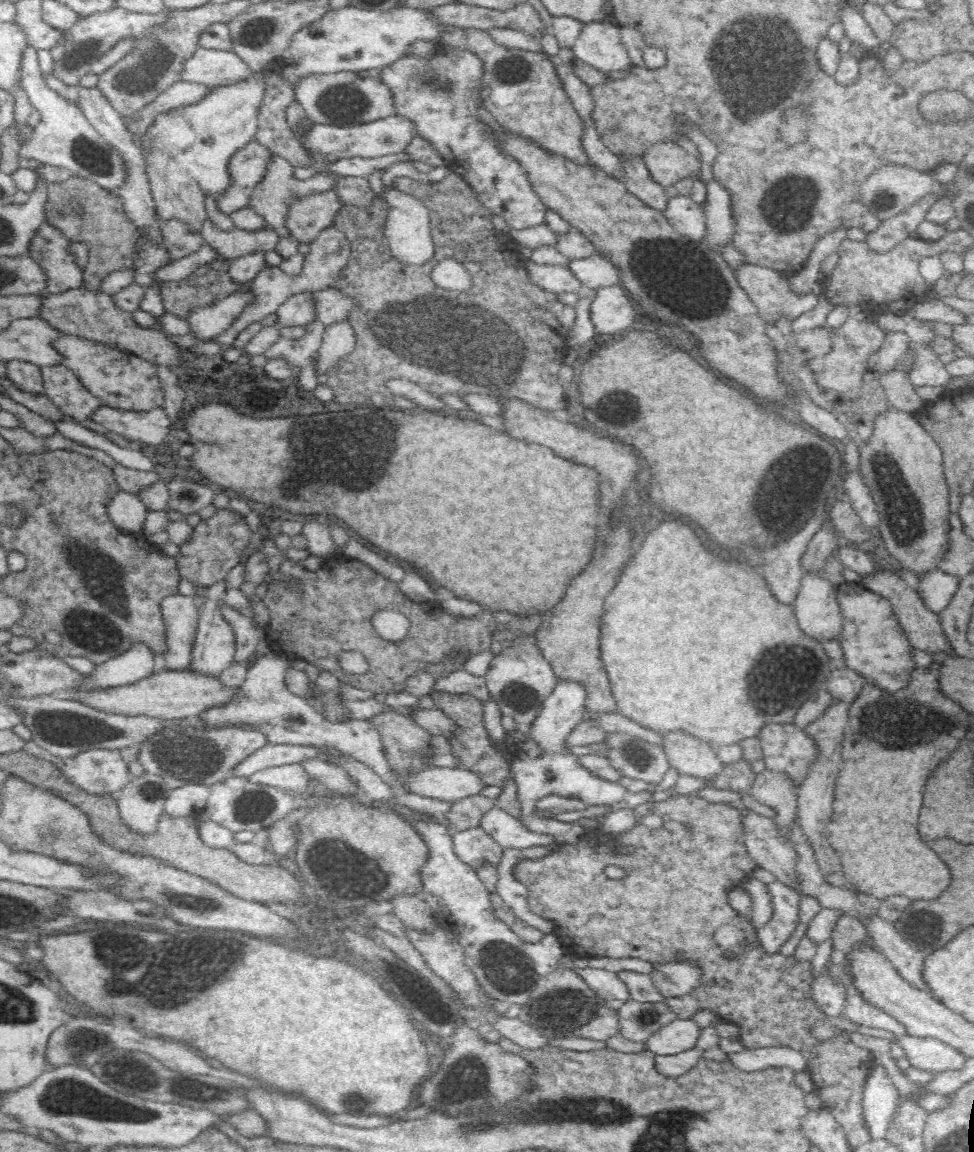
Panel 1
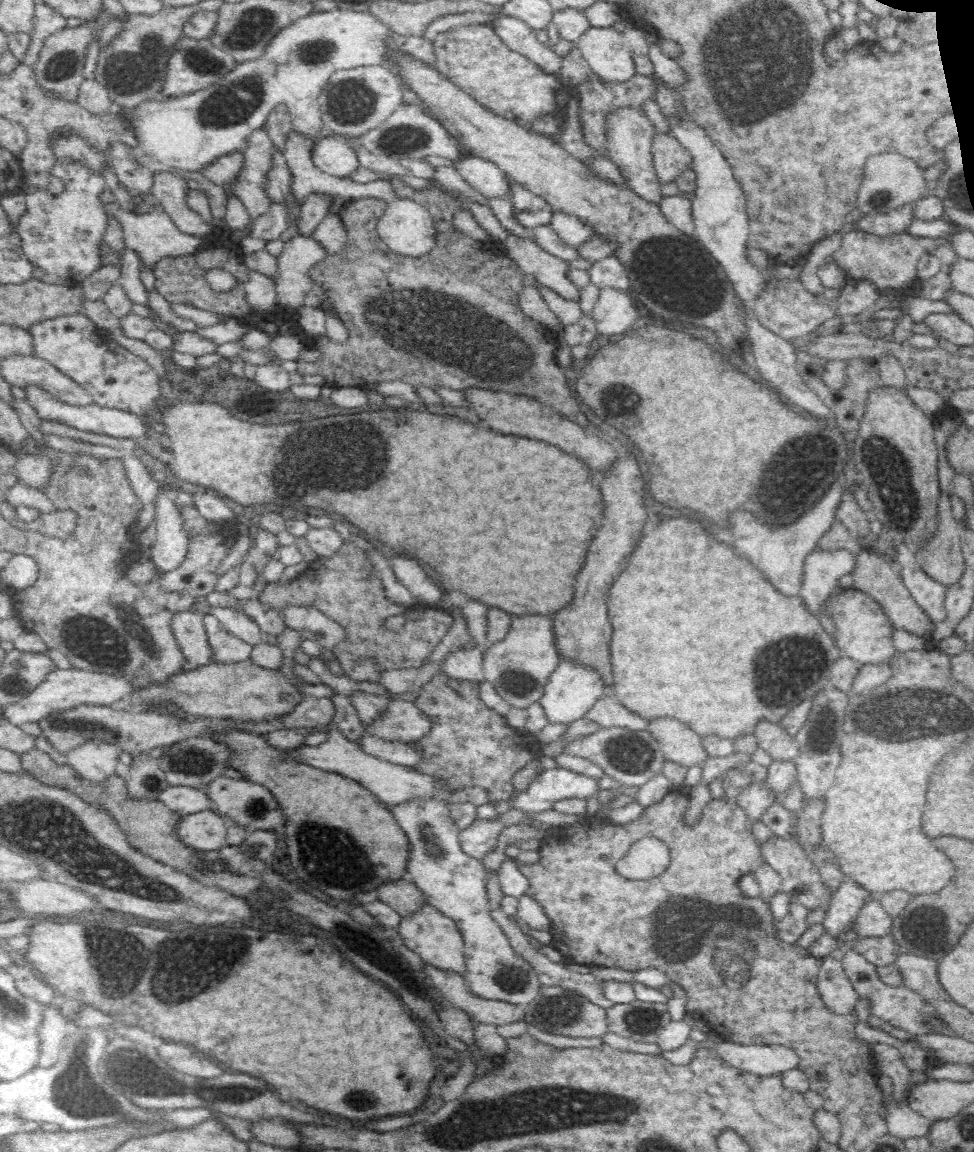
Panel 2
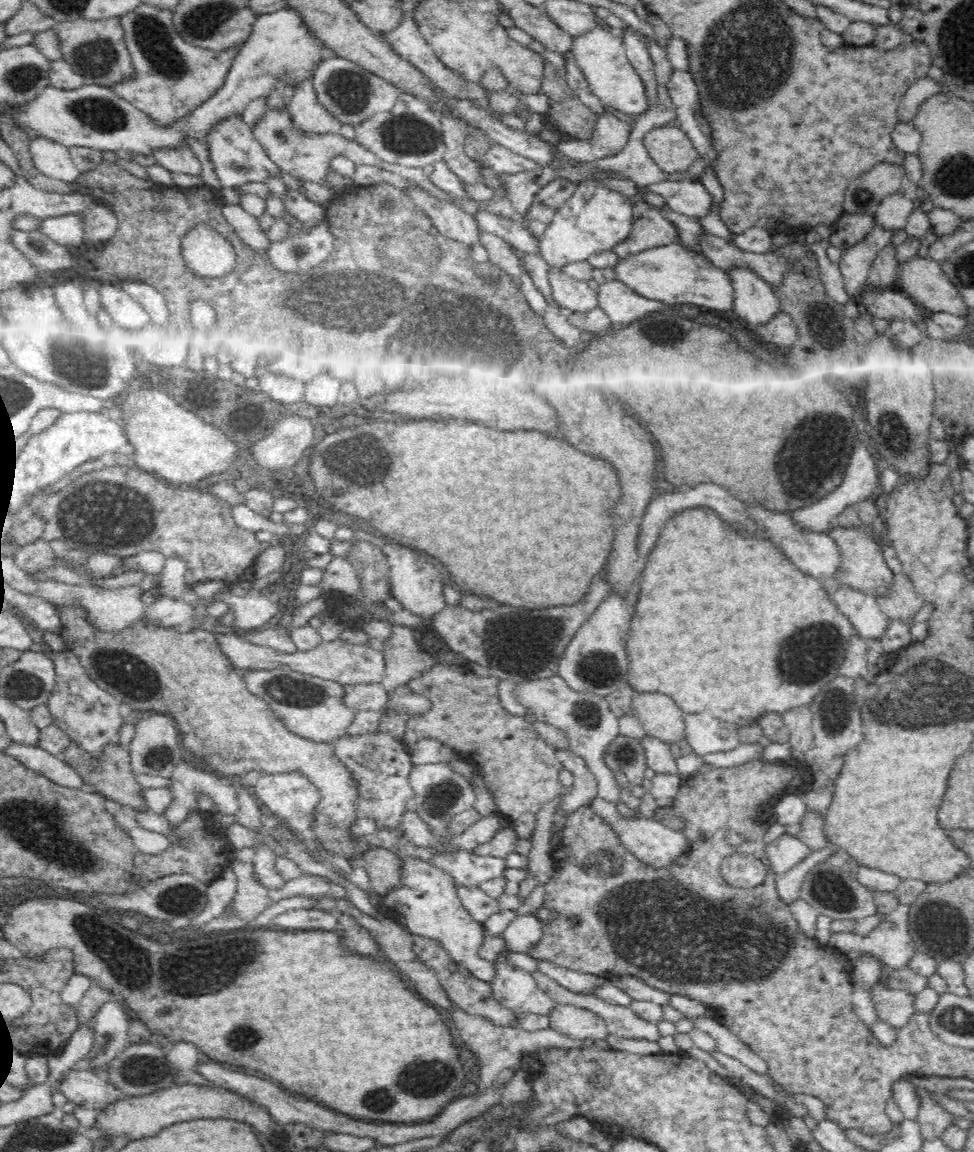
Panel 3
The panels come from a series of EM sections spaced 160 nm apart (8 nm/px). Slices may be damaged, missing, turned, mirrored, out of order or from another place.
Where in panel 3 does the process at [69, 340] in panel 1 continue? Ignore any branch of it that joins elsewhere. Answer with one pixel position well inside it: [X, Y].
[76, 350]

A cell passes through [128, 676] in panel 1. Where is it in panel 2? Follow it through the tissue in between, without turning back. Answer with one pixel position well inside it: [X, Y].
[65, 689]

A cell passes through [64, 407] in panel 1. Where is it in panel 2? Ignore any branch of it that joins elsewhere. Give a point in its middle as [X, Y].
[18, 372]

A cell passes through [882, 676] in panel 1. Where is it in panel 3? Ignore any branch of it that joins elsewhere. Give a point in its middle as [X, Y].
[862, 610]

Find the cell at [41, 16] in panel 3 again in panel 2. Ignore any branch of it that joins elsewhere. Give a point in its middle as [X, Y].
[70, 4]

